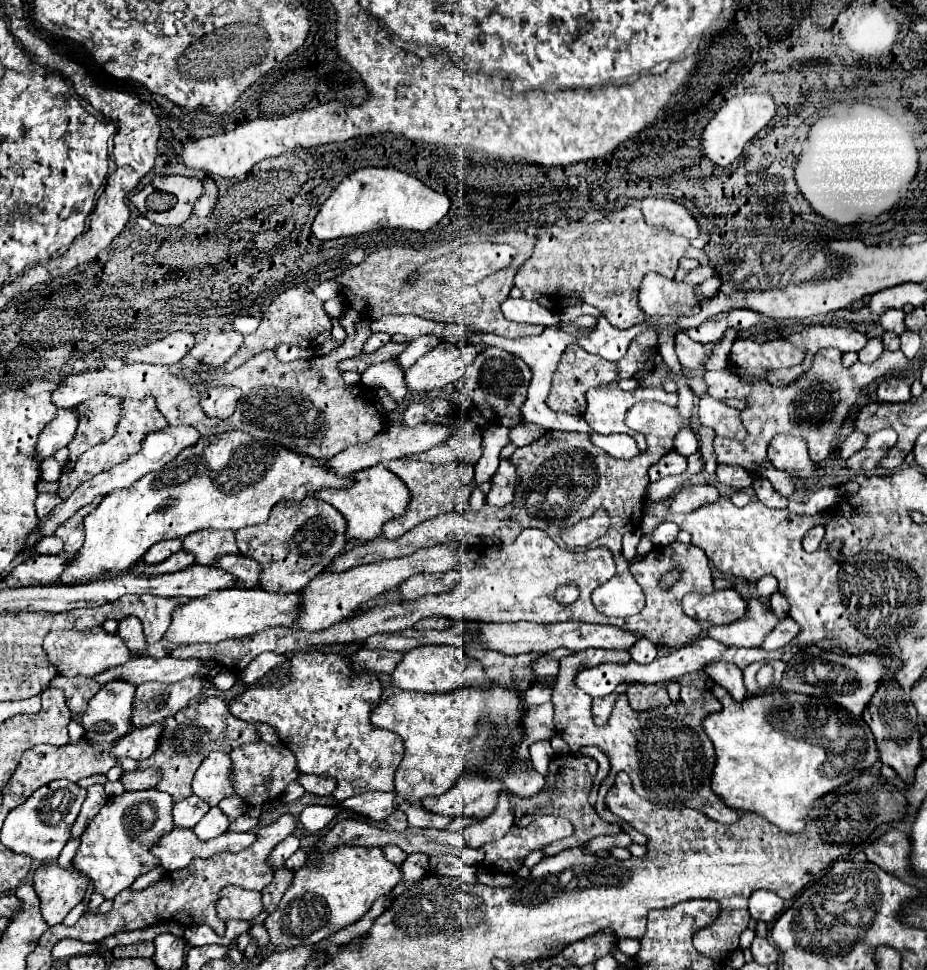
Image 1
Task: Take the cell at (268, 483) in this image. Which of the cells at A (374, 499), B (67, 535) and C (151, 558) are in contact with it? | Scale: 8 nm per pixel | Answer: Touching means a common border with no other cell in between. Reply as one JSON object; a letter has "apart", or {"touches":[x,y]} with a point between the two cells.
{"A":{"touches":[335,488]},"B":{"touches":[83,528]},"C":{"touches":[158,542]}}

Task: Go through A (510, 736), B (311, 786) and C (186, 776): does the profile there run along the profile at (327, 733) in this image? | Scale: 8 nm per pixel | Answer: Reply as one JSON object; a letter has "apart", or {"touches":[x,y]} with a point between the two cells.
{"A":{"touches":[391,732]},"B":{"touches":[323,775]},"C":{"touches":[236,716]}}

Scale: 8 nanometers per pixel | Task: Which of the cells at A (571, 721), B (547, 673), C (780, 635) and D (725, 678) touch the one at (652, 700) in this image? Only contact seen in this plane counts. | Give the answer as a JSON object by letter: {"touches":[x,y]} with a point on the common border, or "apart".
{"A":{"touches":[644,710]},"B":"apart","C":"apart","D":"apart"}

